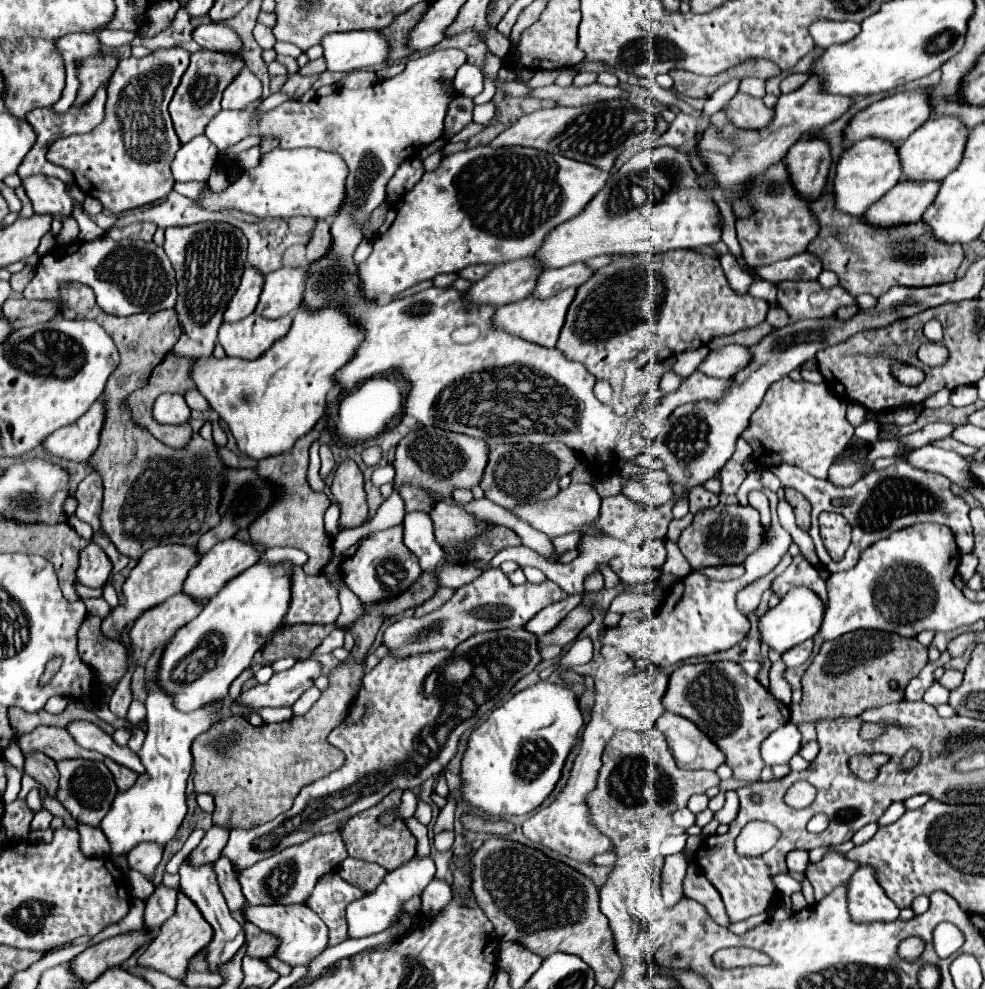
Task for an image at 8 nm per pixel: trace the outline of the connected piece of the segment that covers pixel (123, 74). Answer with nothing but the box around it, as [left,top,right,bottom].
[47,46,191,214]

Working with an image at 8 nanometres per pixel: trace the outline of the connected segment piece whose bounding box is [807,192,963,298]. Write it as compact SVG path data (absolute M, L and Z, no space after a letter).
M823 192L817 200L809 202L809 208L817 214L821 234L807 246L821 258L823 268L839 276L839 284L851 294L881 296L891 286L933 286L953 282L955 272L963 262L961 244L943 244L933 236L933 230L925 222L899 224L889 228L871 226L863 216L847 216L835 206L833 192Z

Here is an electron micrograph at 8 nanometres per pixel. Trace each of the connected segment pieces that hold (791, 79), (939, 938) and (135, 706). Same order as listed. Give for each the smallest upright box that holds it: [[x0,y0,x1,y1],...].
[[781,74,809,94],[933,922,963,956],[127,700,145,726]]

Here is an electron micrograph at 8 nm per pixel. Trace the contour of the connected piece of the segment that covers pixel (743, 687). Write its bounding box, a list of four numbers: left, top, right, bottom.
[663,662,789,782]

